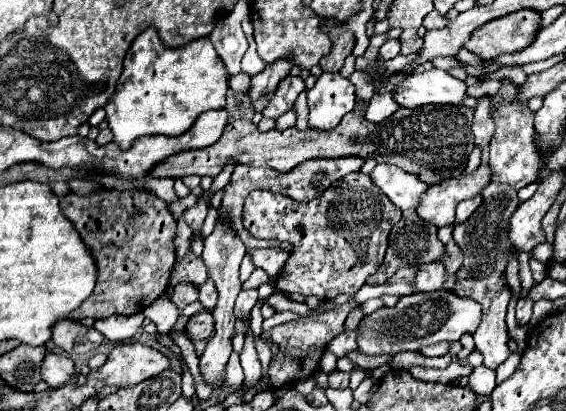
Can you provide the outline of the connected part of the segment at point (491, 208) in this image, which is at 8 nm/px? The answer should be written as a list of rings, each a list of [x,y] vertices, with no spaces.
[[[500,80],[502,88],[490,96],[492,106],[496,110],[490,110],[490,116],[496,124],[494,136],[490,140],[490,168],[492,168],[492,182],[480,192],[482,204],[462,224],[454,226],[454,242],[460,246],[464,254],[464,262],[456,272],[456,286],[454,294],[458,296],[470,296],[482,304],[484,318],[480,328],[476,330],[476,348],[484,356],[484,366],[496,370],[498,364],[502,364],[508,356],[508,328],[504,322],[508,302],[512,298],[508,280],[506,280],[506,266],[510,254],[516,254],[518,250],[512,246],[508,238],[508,218],[518,208],[518,190],[536,182],[540,178],[540,170],[546,168],[548,156],[534,144],[536,128],[534,128],[534,112],[526,106],[526,102],[520,102],[516,98],[518,84],[512,80]]]

